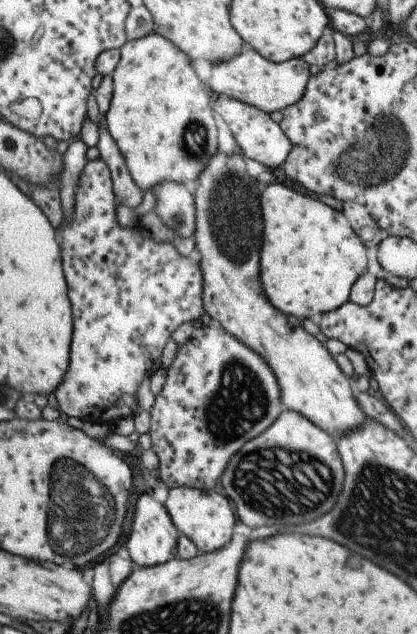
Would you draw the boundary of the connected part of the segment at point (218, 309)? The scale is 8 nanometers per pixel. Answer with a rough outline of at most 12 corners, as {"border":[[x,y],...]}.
{"border":[[218,148],[190,192],[203,312],[336,440],[368,418],[259,281],[264,184]]}

